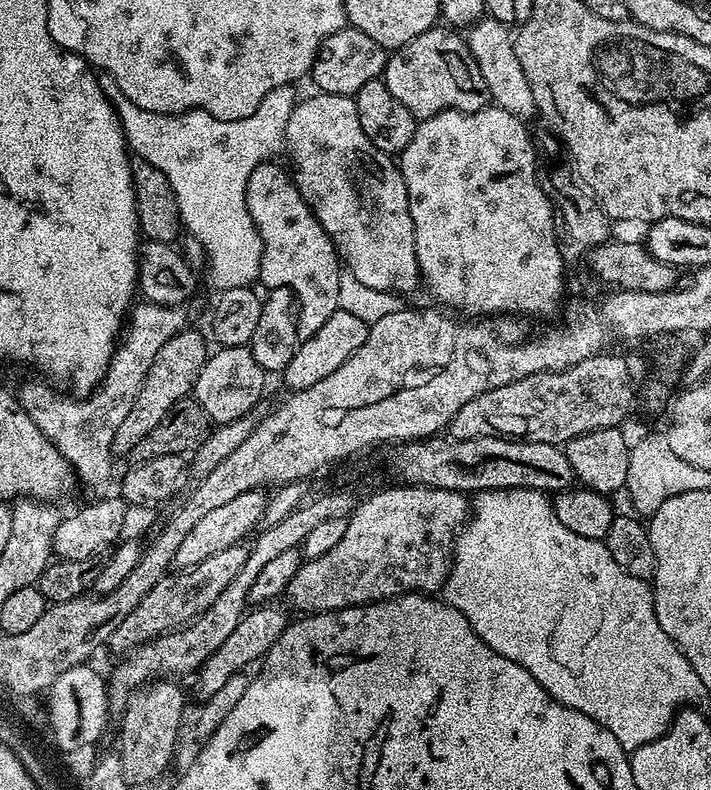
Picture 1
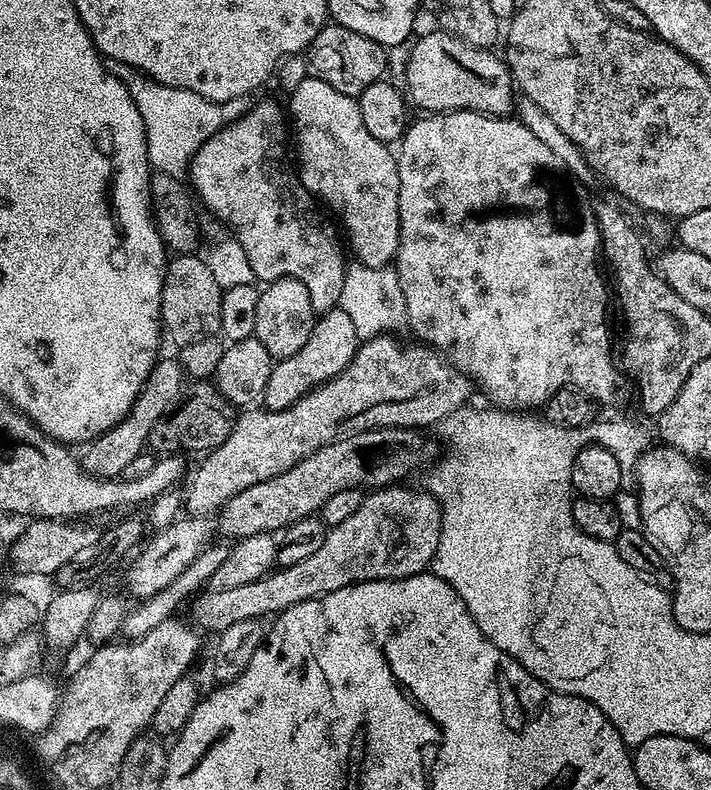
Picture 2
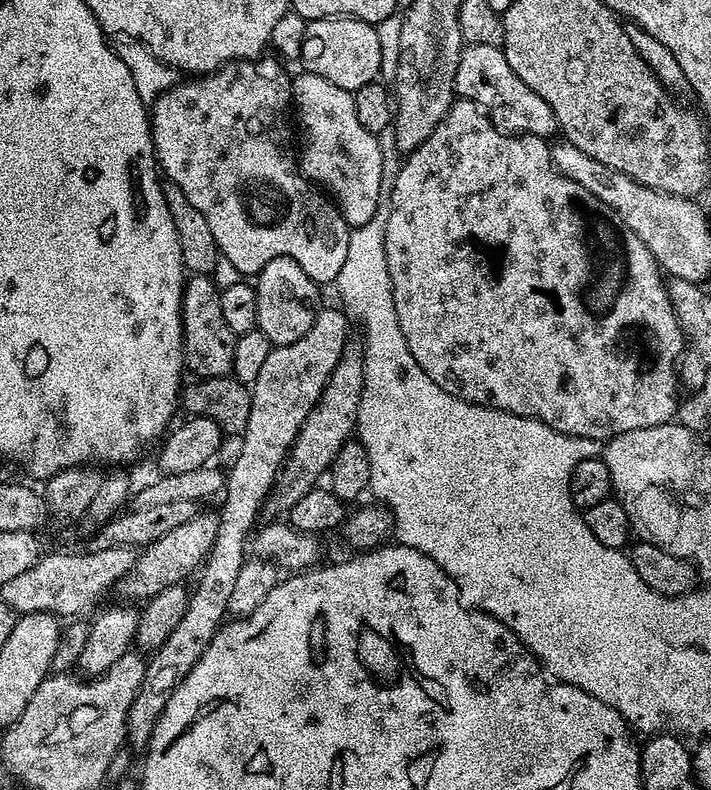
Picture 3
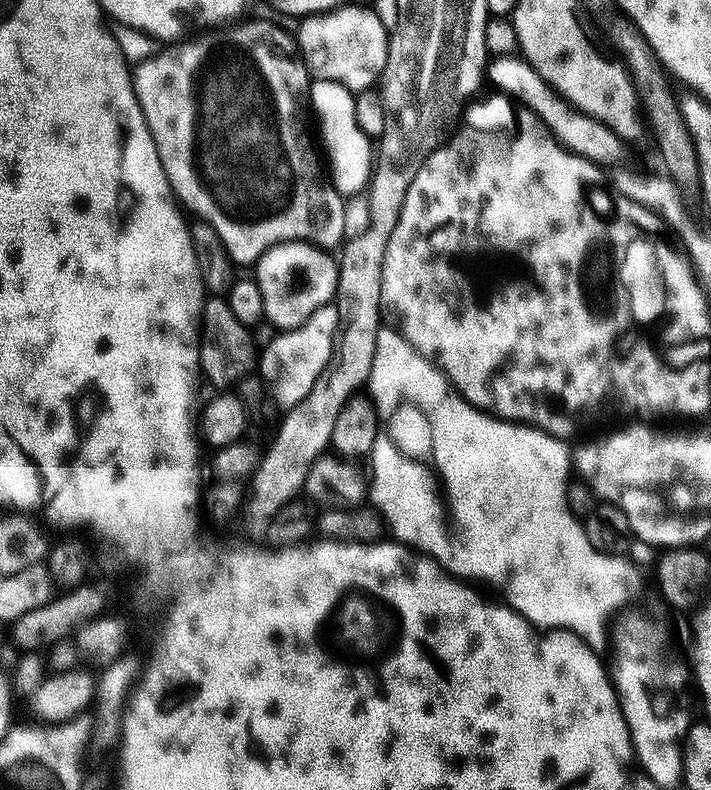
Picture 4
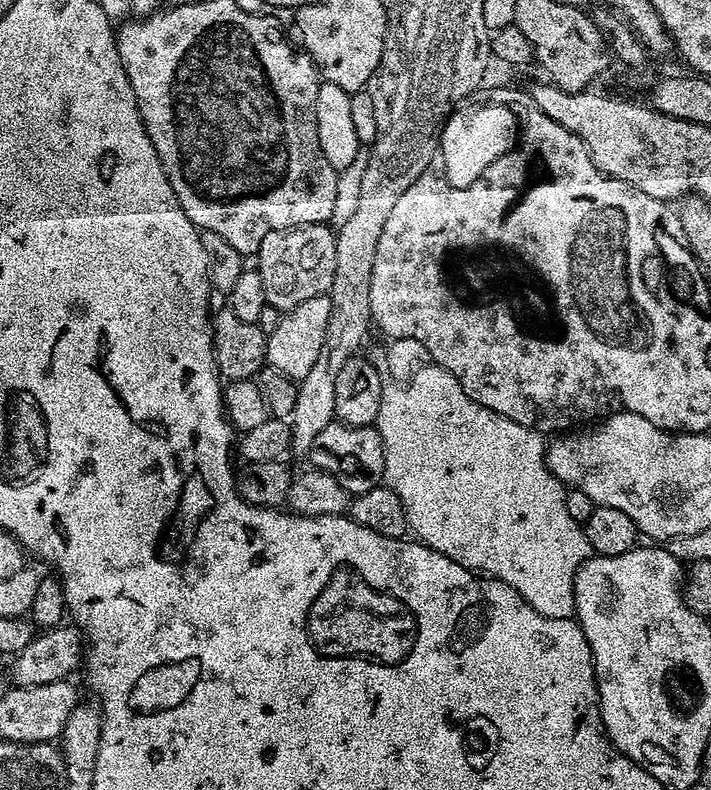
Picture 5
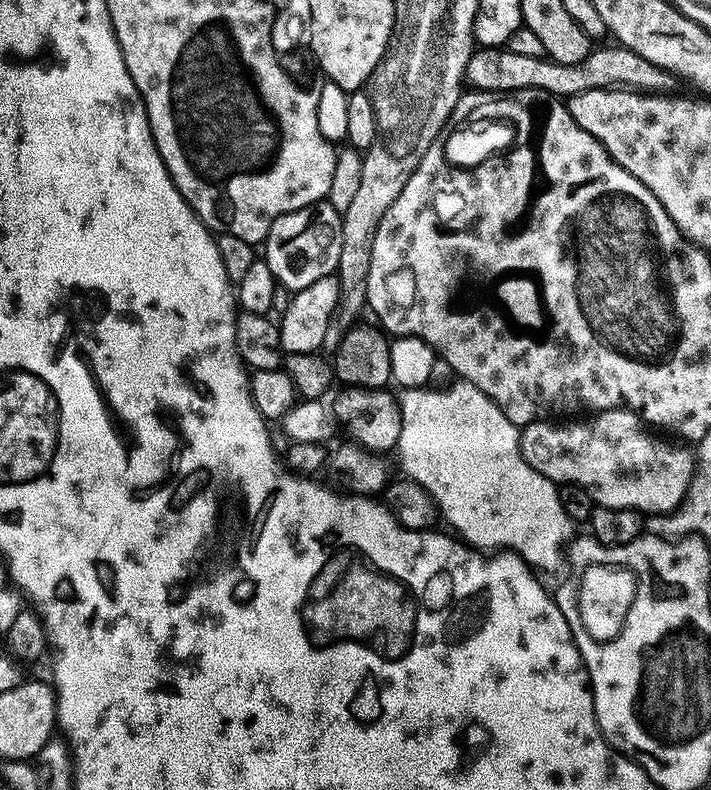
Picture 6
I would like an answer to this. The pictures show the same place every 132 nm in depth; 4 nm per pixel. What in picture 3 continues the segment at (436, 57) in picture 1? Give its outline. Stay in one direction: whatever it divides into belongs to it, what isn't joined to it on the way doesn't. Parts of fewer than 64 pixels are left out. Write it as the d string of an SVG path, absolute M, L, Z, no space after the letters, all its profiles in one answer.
M474 44L465 47L456 75L457 93L472 100L490 117L499 132L552 138L558 132L554 110L511 69L503 47L495 44Z

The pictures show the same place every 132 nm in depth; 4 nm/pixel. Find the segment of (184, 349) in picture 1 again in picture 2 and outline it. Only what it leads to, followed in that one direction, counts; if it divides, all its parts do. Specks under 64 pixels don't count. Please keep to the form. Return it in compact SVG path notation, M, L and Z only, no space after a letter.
M157 359L152 373L148 376L144 389L138 394L134 406L110 430L106 430L100 436L89 440L79 449L78 459L84 471L91 476L97 476L103 480L114 480L124 476L126 466L134 462L146 448L150 438L150 430L154 430L154 422L165 419L180 402L181 395L186 387L186 373L175 359Z

